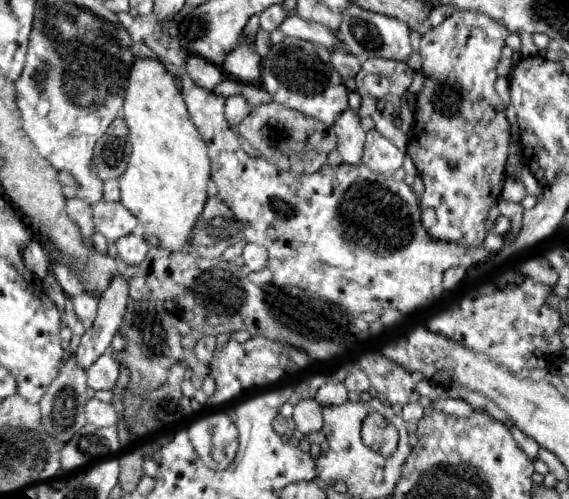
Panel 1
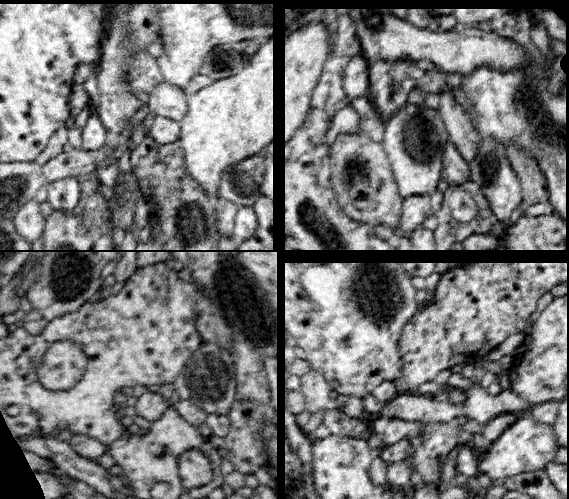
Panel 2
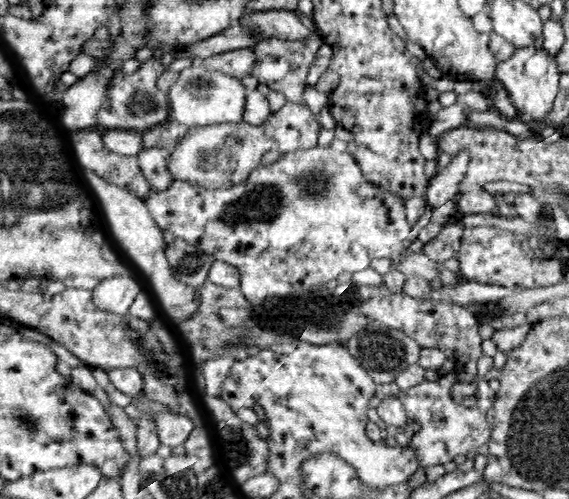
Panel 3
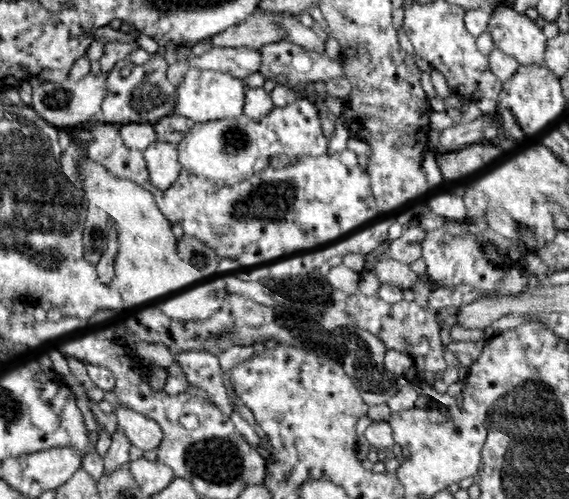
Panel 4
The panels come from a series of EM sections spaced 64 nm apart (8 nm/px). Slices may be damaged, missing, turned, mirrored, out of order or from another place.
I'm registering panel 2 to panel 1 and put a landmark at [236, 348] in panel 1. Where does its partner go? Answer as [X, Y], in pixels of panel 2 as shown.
[166, 280]

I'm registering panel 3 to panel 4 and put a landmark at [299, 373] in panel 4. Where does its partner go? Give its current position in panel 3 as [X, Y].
[303, 358]

